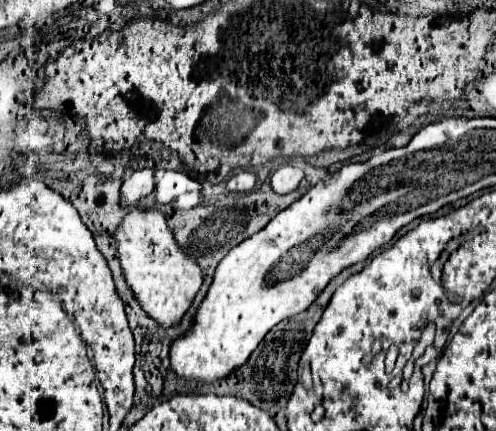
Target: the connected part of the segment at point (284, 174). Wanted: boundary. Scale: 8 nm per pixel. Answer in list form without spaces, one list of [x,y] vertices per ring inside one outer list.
[[[282,166],[272,174],[272,188],[278,194],[288,194],[288,192],[294,192],[300,186],[302,178],[304,178],[304,172],[300,168]]]

